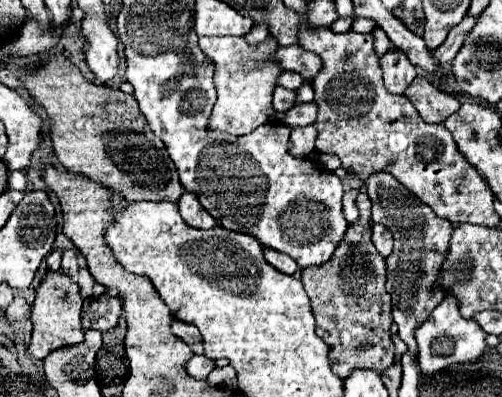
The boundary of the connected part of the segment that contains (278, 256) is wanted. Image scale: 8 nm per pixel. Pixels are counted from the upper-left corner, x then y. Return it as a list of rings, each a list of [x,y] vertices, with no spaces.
[[[264,248],[264,258],[266,258],[268,264],[272,264],[276,270],[280,270],[280,272],[284,272],[284,274],[294,274],[294,272],[298,270],[298,264],[296,264],[290,256],[286,256],[286,254],[282,254],[282,252]]]

